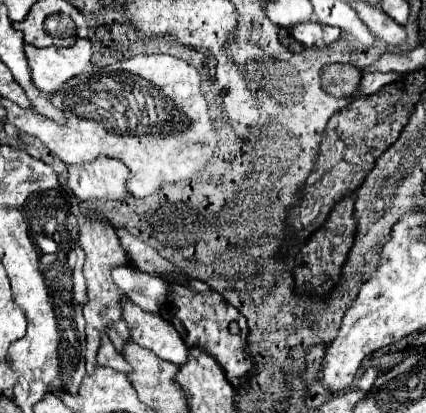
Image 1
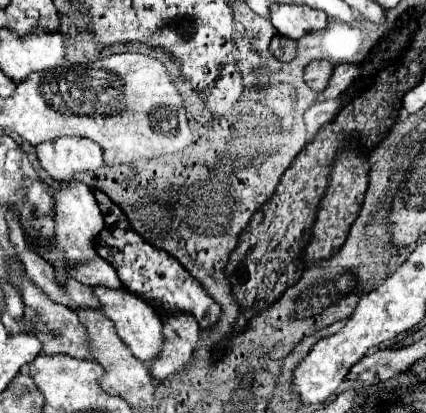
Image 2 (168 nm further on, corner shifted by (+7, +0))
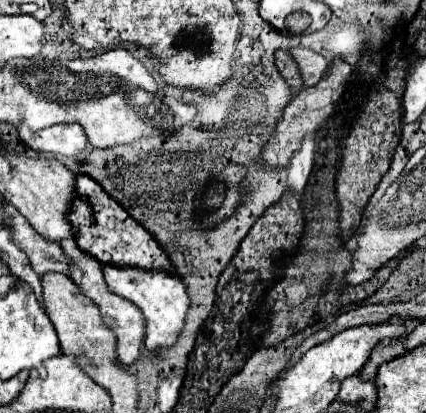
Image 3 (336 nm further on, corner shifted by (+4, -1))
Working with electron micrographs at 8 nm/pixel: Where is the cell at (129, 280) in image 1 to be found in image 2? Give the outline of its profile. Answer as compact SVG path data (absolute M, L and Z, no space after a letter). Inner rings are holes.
M96 258L92 266L84 266L84 270L76 270L76 280L96 288L96 286L108 286L112 290L120 290L122 282L114 270L112 264L108 264L104 258Z

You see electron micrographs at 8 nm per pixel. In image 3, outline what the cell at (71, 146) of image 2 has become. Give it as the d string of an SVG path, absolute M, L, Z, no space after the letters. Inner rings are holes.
M19 123L19 137L35 151L59 153L73 157L87 147L87 135L79 123L59 123L39 131L31 131L25 123Z

